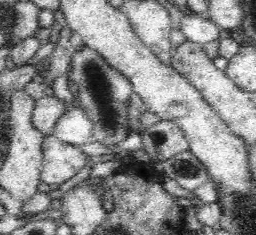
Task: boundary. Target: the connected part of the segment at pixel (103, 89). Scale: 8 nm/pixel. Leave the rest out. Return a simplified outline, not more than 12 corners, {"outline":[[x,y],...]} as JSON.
{"outline":[[93,49],[72,56],[66,76],[93,121],[96,142],[131,132],[133,89]]}

